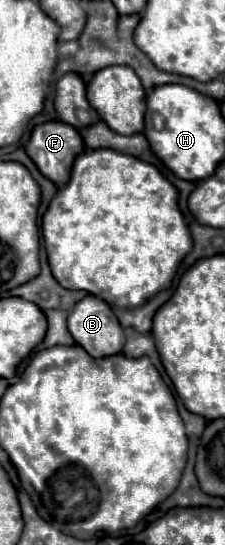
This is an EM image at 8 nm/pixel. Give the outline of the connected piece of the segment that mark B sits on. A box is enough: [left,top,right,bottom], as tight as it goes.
[67,297,125,357]

